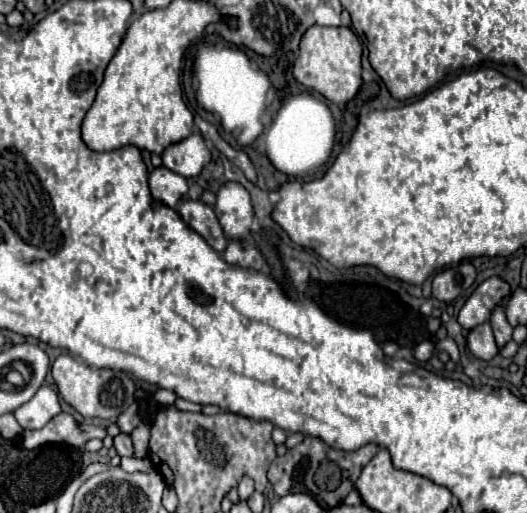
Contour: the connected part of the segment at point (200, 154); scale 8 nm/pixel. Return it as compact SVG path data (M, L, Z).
M190 134L188 138L170 144L162 154L164 166L186 178L194 178L210 162L210 150L200 134Z

